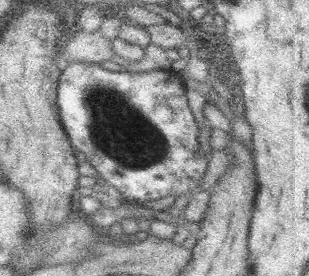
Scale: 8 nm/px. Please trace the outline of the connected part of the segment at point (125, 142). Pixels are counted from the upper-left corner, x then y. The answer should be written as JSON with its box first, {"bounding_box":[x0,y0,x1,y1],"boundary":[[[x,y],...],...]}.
{"bounding_box":[56,62,214,222],"boundary":[[[72,62],[60,71],[56,84],[59,120],[72,150],[82,152],[104,182],[113,186],[124,198],[131,197],[143,203],[160,200],[164,196],[188,194],[182,217],[188,222],[202,220],[208,212],[208,198],[214,188],[198,187],[208,161],[198,144],[199,127],[187,106],[185,84],[174,70],[115,72],[101,68],[100,63]]]}

